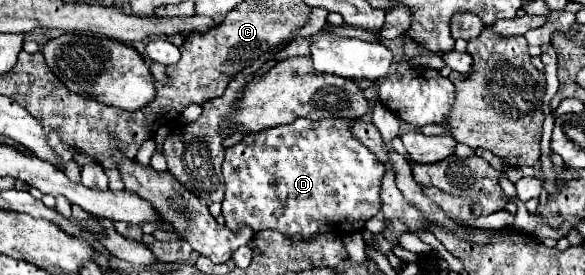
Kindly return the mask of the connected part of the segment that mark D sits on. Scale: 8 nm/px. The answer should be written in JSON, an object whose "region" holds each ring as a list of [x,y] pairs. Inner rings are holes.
{"region":[[[298,118],[286,126],[244,136],[236,146],[226,150],[222,164],[226,182],[222,214],[232,232],[240,230],[242,226],[250,226],[252,230],[272,228],[286,236],[302,234],[304,238],[310,238],[316,232],[334,232],[338,236],[360,232],[360,222],[366,222],[380,212],[380,180],[384,172],[384,164],[378,162],[376,156],[352,136],[348,120],[330,118],[312,122]]]}

